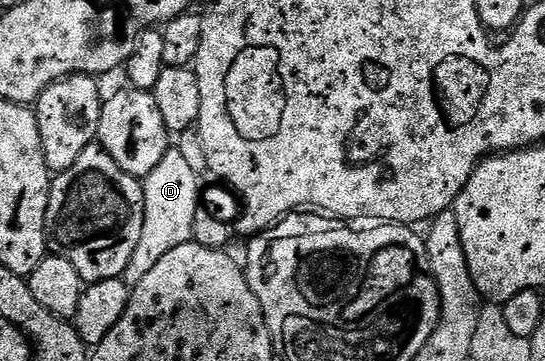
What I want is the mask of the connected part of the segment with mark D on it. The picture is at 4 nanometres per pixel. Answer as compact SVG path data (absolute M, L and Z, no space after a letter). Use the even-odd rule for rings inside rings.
M176 147L164 154L162 161L145 176L143 186L145 215L142 233L122 276L129 288L136 287L166 253L192 239L194 215L200 208L198 177L187 157Z

